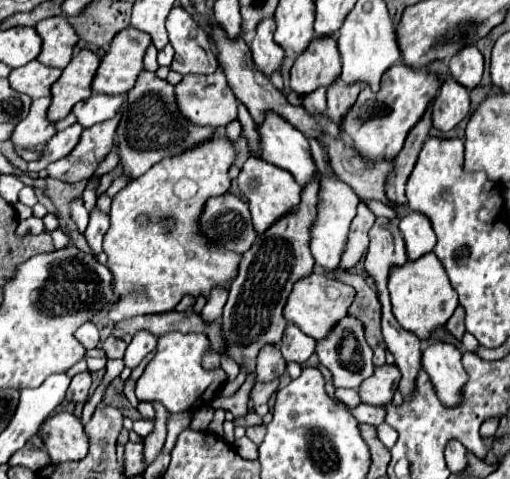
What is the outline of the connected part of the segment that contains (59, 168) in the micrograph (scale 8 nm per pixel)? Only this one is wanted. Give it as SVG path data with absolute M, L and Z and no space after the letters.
M119 111L114 118L102 124L84 128L78 146L68 156L48 164L48 174L62 182L88 180L113 147L120 118Z

